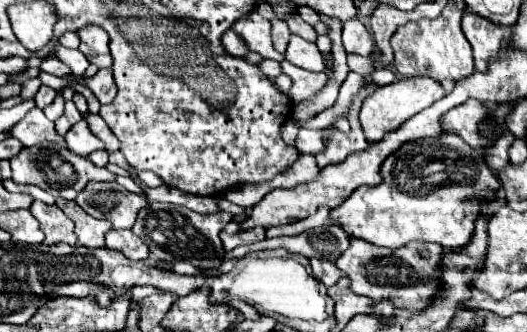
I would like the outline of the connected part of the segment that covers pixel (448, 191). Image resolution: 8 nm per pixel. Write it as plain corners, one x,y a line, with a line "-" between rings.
444,133
436,139
418,139
412,143
404,143
404,147
396,149
380,167
382,183
376,187
358,187
340,207
330,211
330,217
338,221
348,237
364,239
374,245
402,247
408,241
432,241
448,249
460,249
468,243
474,231
474,219
480,213
478,203
464,203
468,197
494,199
494,189
500,187
494,173
484,163
484,151
472,149
458,135

